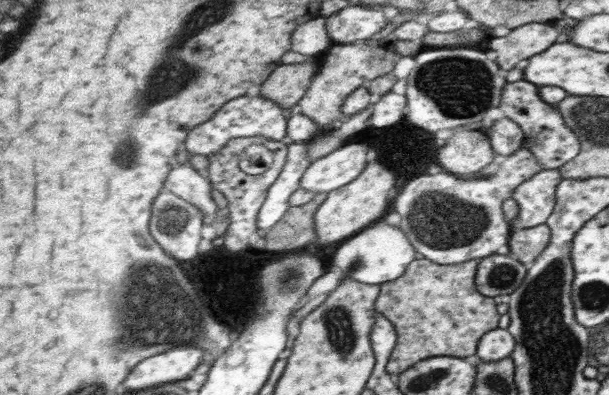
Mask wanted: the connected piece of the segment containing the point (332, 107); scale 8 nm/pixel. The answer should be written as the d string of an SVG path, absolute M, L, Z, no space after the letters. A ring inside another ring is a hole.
M369 38L360 42L333 44L321 56L320 69L317 69L317 75L312 79L308 92L300 98L299 114L313 120L318 132L329 131L332 129L331 121L339 115L340 107L346 100L345 96L366 86L375 78L390 73L399 59L400 55L388 41Z

